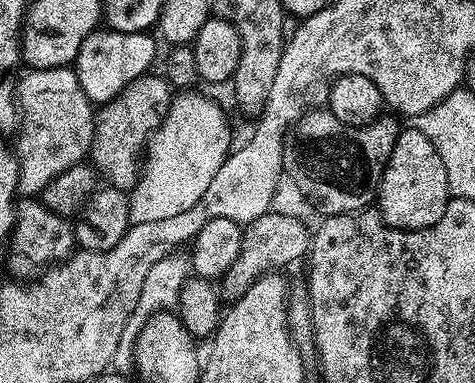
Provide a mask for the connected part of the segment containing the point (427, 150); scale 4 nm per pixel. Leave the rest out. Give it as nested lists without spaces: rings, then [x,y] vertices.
[[[408,126],[400,130],[379,186],[379,214],[390,227],[402,231],[420,231],[435,227],[437,221],[441,221],[450,198],[452,193],[445,173],[445,161],[441,161],[441,153],[437,153],[433,141],[429,141],[429,137],[425,137],[425,133],[416,127]]]

